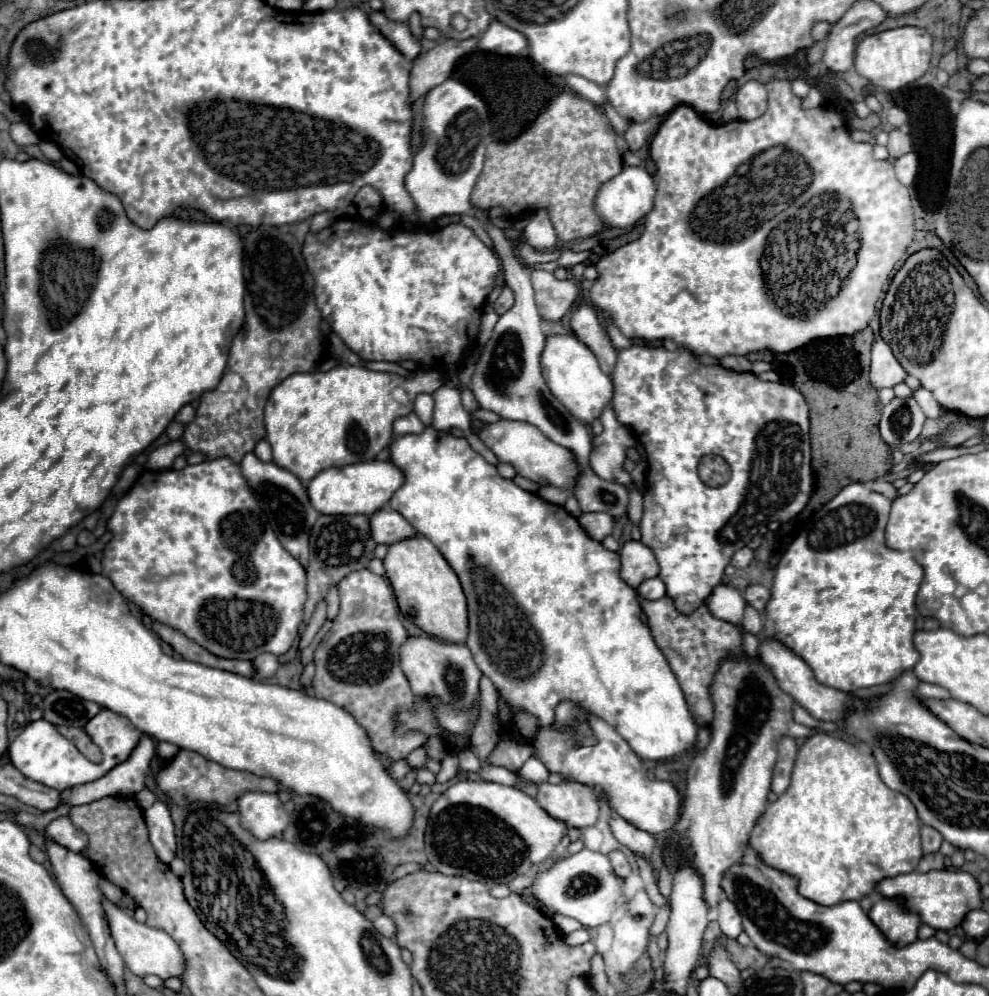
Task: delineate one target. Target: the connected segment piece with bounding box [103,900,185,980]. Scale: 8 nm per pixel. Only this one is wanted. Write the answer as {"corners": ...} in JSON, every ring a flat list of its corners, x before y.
{"corners":[[103,902,105,906,105,912,107,912,107,918,109,918,109,924,111,924,111,934,113,934,113,940,115,940,115,946,119,950,119,954,123,956,125,960,125,966,139,978,143,976,149,976,149,974,155,974,159,976,161,980,167,980,167,978,173,978,173,976,183,976,185,974,185,958,183,958,183,952,179,950,179,944,163,930,157,930,157,928,149,928,147,924,139,924,137,920,133,920,133,916,125,910,121,910,119,906,111,904,111,902]]}

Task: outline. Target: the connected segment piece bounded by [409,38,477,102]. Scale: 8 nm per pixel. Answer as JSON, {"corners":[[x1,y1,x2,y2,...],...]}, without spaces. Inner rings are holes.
{"corners":[[445,38,443,42,439,42,435,48,427,50,425,54,421,52,411,66,409,102,415,102,417,98,425,96,431,88,445,82,451,76,455,62,463,54,471,52,475,44,477,44,477,38,469,38,469,40]]}

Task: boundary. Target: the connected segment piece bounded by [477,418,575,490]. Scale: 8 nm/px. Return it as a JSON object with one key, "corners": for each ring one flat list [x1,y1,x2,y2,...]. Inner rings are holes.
{"corners":[[505,420,485,424,477,436,483,440,483,444,495,452,499,462,511,464,519,476,525,476,539,484,551,484,561,486,567,490,567,482,571,482,571,474,575,474,575,466,571,466,571,458,567,458,567,450,563,446,555,446,537,426,517,420]]}

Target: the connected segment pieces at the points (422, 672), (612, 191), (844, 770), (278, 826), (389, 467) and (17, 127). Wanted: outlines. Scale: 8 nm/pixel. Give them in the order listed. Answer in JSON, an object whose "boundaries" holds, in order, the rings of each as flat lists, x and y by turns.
{"boundaries":[[[429,634,409,636,399,646,399,664,415,696,437,696,441,702,449,702,463,710,473,706,475,696,479,694,481,670,475,666,465,644,443,642]],[[625,166,621,174,609,178,603,182,597,190,593,210,609,228,627,228,637,224,647,212,653,208,653,196,655,196,655,182,651,174,641,166]],[[813,734,797,754,789,788,775,802,767,804,759,816,749,846,769,866,799,878,799,894,823,906,833,906,835,902,869,896,873,892,871,882,883,878,883,874,907,874,907,870,915,870,923,856,923,850,919,854,919,828,921,820,915,806,905,794,883,784,871,752,829,734]],[[245,792,239,798,237,810,243,818,243,826,247,826,255,838,277,836,289,824,289,814,277,792]],[[389,460,379,462,357,462,341,468,321,470,313,480,305,484,307,494,311,494,311,504,321,514,373,514,381,510,391,494,403,484,403,472]],[[27,120,11,124,11,138,13,138,13,142,17,146,31,146,31,144,39,142,39,136,31,130,31,126,29,126]]]}

